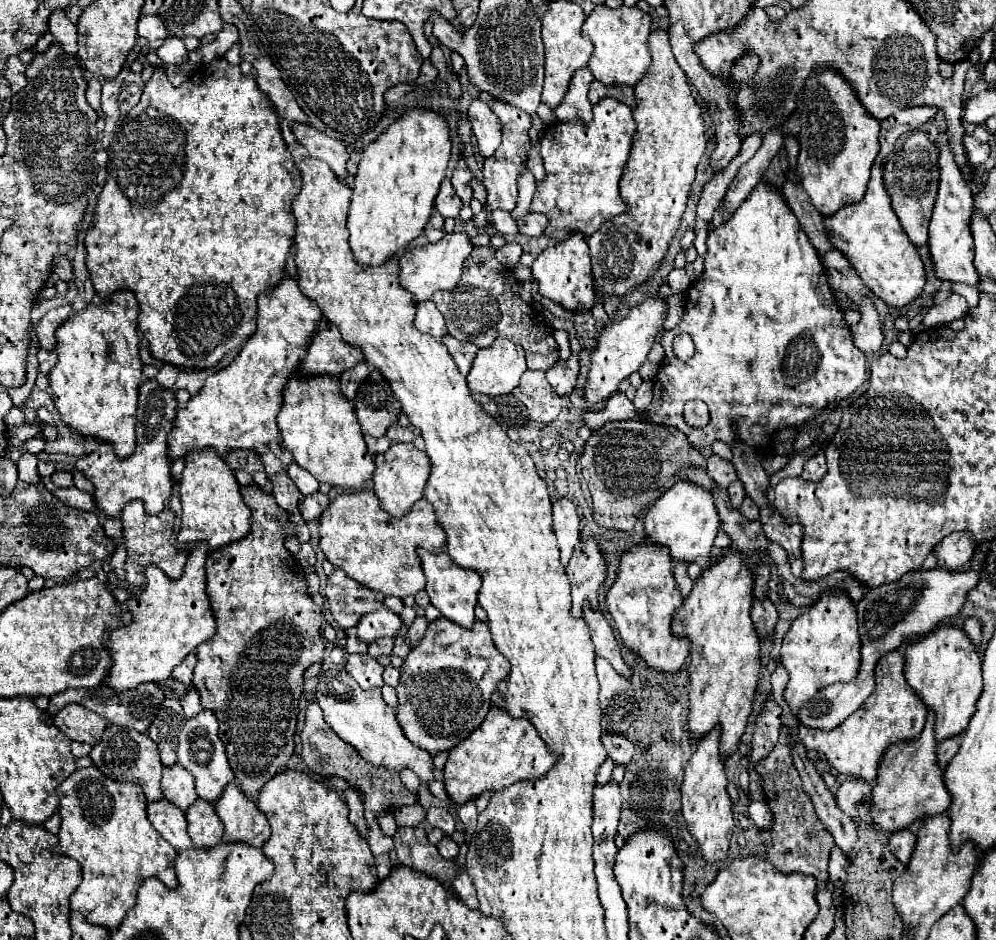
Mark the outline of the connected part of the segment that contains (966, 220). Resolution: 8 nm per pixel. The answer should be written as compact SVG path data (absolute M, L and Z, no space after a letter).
M941 133L937 139L939 147L939 169L941 169L941 181L939 181L939 195L933 207L933 217L929 223L929 251L935 263L935 275L939 279L977 285L979 275L973 267L973 235L971 235L971 215L973 215L973 191L963 179L959 167L955 165L953 153L947 145L947 135Z

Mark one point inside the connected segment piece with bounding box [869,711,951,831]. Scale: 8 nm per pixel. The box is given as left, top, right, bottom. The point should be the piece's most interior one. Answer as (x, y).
(910, 784)

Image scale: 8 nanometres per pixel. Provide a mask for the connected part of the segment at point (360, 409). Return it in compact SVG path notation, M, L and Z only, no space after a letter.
M379 371L359 385L355 397L355 413L363 435L375 439L383 437L387 427L397 421L401 407Z

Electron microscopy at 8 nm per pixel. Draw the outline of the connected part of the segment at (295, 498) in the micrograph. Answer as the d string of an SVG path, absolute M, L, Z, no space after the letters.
M279 473L279 475L275 475L275 479L271 479L271 483L273 483L273 497L279 503L279 507L293 511L291 521L301 523L303 521L299 515L301 511L297 507L299 507L299 503L303 503L305 497L301 495L301 491L297 491L295 483L291 483L291 477L287 477L285 473Z

